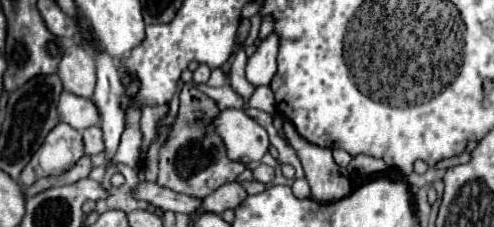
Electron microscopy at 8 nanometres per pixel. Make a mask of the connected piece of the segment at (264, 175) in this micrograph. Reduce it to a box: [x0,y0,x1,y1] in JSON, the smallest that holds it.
[252,163,274,183]

